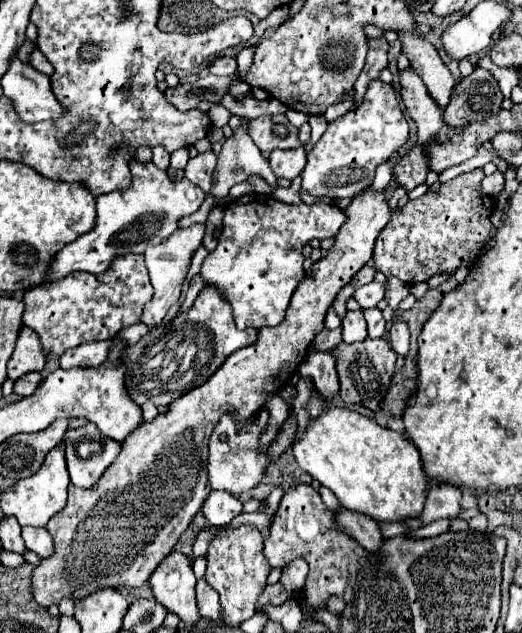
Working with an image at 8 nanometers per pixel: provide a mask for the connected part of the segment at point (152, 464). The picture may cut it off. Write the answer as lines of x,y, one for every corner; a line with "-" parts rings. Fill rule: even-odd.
367,189
353,197
345,215
347,221
337,233
335,245
323,259
313,263
311,273
305,273
281,325
259,329
259,337
251,347
231,353
223,367
201,387
175,399
167,415
141,423
141,429
135,429
123,441
117,461
93,487
77,489
69,485
67,505
45,525
55,541
55,551
33,569
31,595
35,603
49,607
61,599
83,599
105,587
141,587
161,559
173,551
181,533
201,509
191,507
191,491
199,479
201,459
207,455
207,443
219,417
237,413
237,425
243,425
265,409
267,397
281,393
291,383
293,373
307,357
311,341
323,329
323,319
337,293
373,257
375,239
389,223
391,209
383,193

